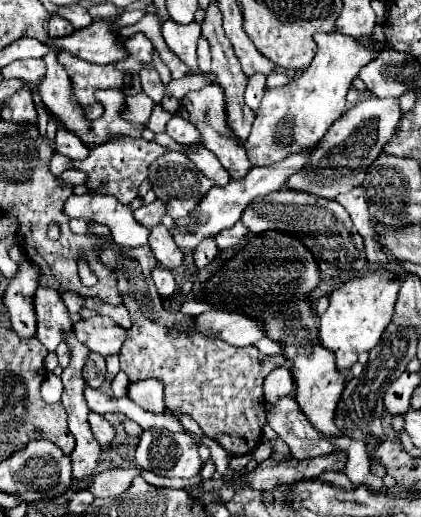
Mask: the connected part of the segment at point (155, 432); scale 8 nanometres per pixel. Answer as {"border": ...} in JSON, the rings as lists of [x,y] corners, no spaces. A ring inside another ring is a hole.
{"border":[[[146,429],[142,431],[142,441],[136,447],[134,461],[140,469],[152,471],[164,477],[194,477],[200,473],[202,459],[198,457],[198,445],[186,433],[170,433],[168,429]]]}

